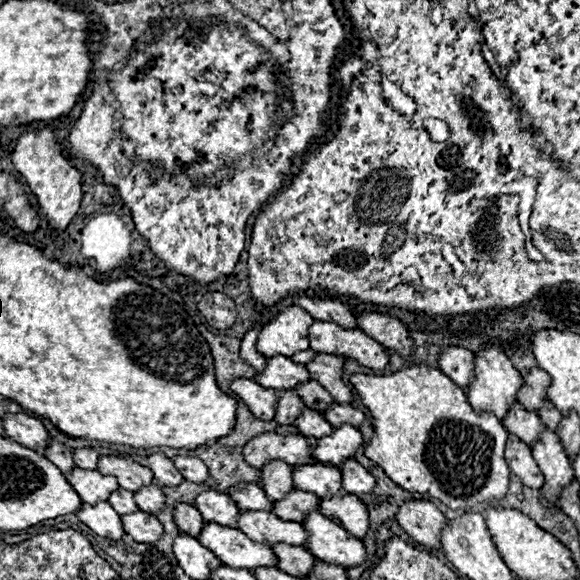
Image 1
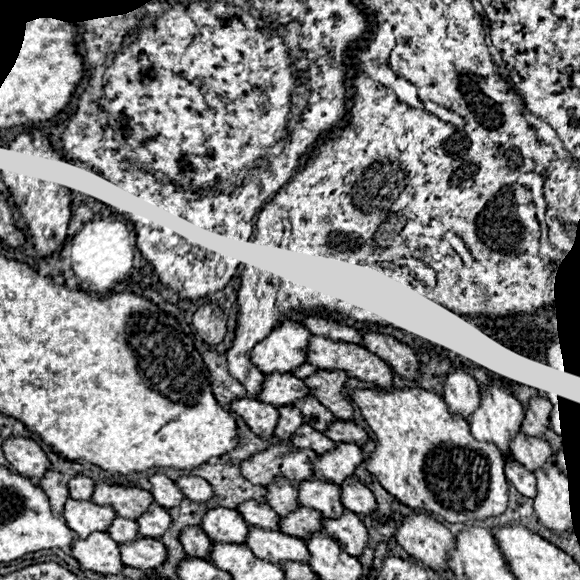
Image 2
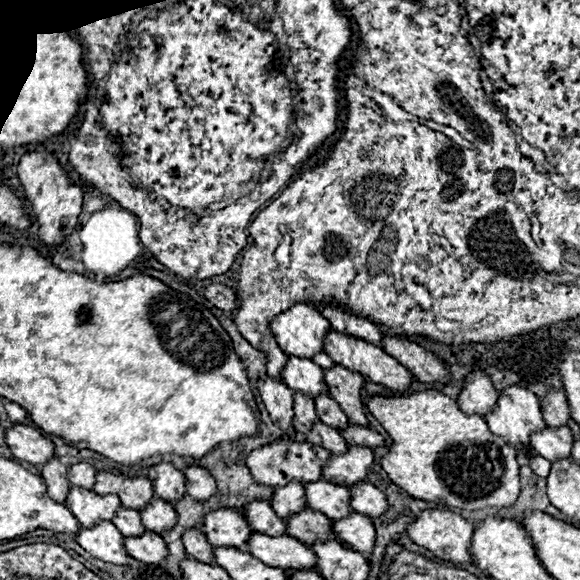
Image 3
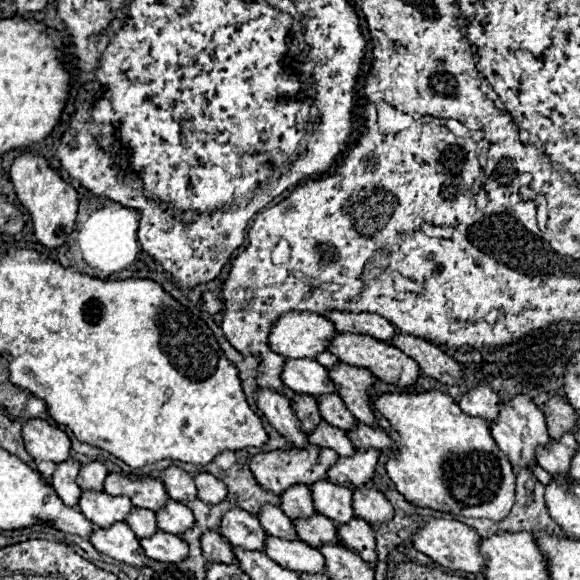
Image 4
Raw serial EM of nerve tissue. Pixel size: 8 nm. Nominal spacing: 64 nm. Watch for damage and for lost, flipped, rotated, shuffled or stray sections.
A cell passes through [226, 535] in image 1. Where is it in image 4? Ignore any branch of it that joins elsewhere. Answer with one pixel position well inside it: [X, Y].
[269, 579]

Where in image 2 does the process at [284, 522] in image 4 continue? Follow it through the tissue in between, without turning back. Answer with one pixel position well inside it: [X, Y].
[258, 514]

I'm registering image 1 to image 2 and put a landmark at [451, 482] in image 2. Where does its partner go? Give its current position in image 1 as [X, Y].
[456, 469]

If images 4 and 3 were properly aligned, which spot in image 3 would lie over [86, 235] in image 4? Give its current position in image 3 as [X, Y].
[87, 237]

